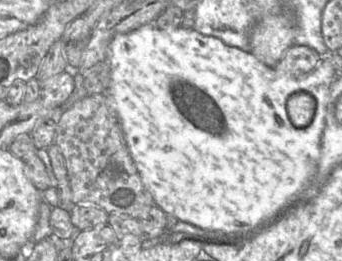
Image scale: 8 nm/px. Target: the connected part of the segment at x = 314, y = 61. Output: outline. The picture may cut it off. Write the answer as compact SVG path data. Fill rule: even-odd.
M293 45L273 67L281 75L296 77L312 72L319 64L321 56L304 45Z

